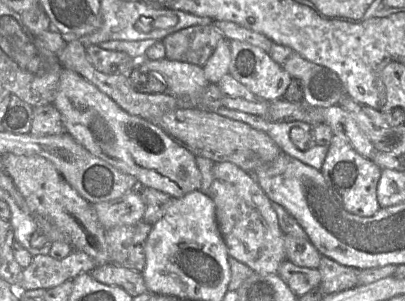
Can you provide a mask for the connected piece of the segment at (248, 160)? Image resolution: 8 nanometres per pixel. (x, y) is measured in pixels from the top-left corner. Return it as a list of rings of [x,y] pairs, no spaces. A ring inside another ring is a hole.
[[[177,109],[162,115],[153,123],[195,156],[209,158],[214,163],[231,162],[251,174],[272,163],[282,152],[266,133],[246,123],[217,115],[213,111]]]

